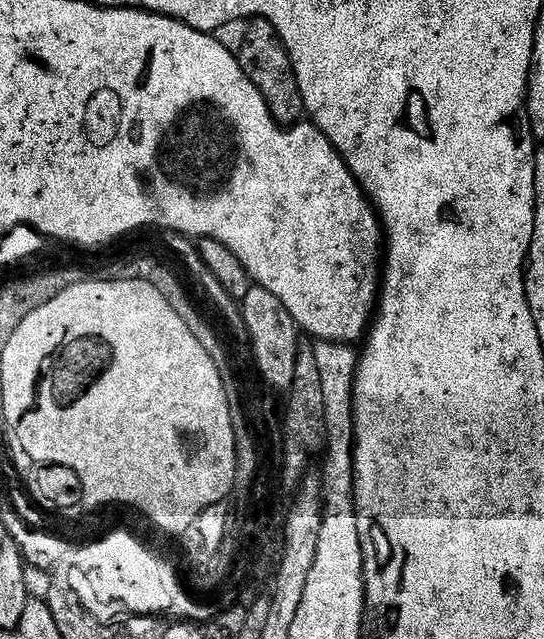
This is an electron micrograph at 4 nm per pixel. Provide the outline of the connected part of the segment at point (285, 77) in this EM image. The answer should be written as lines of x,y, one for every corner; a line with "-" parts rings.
256,17
249,22
244,47
240,47
236,56
244,75
248,75
248,79
258,88
264,103
268,103
268,111
279,126
289,127
307,116
304,99
300,95
298,80
292,67
292,59
276,27
272,27
272,23
268,23
265,17

